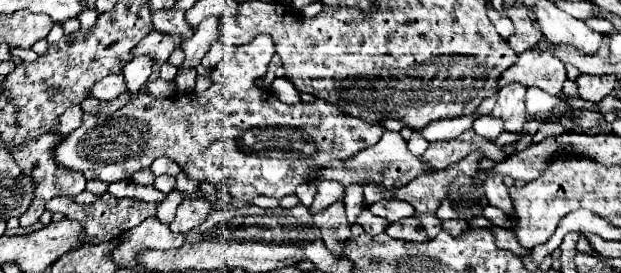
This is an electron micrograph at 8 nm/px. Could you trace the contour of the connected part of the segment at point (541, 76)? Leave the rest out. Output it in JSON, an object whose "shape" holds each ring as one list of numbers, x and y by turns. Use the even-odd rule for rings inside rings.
{"shape":[[525,50,519,54,517,64,507,68,499,78,499,88,511,82,519,82,523,86,537,86,549,94,559,94,563,90,565,66,559,58,555,58,551,52,537,52,537,50]]}

